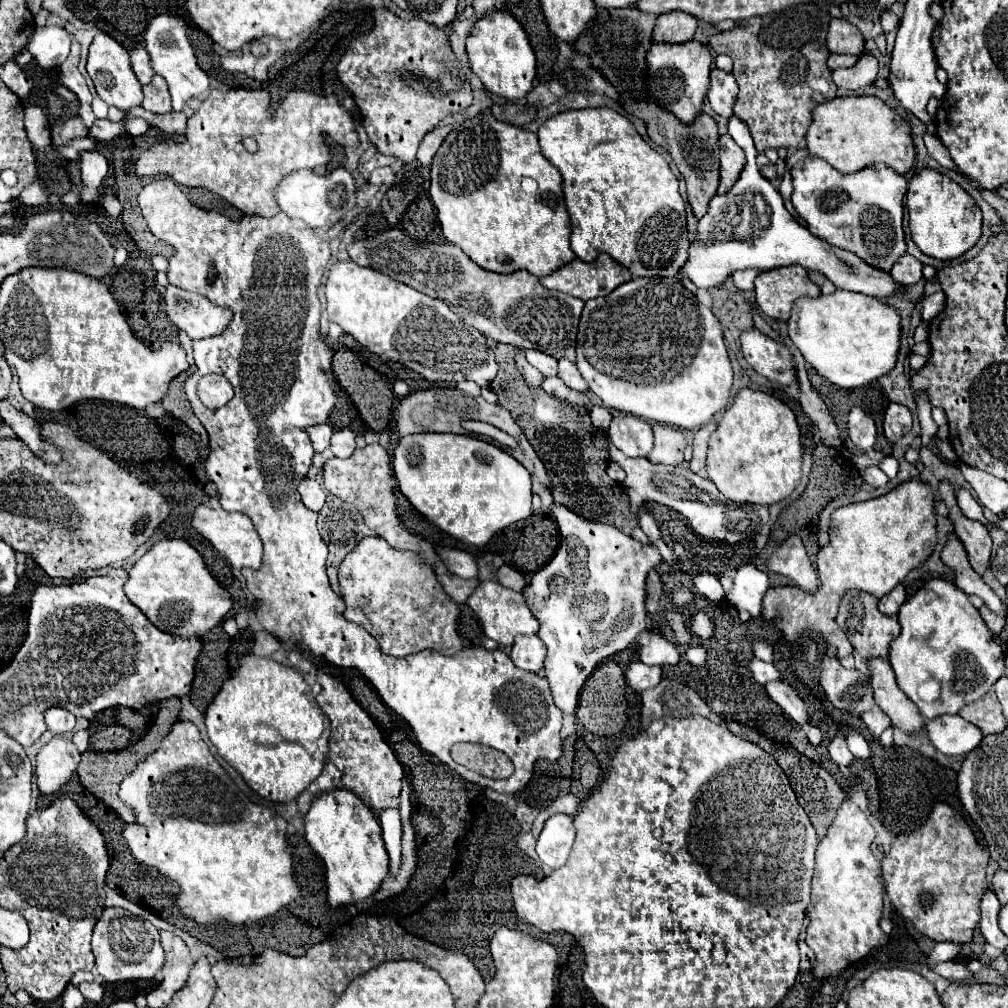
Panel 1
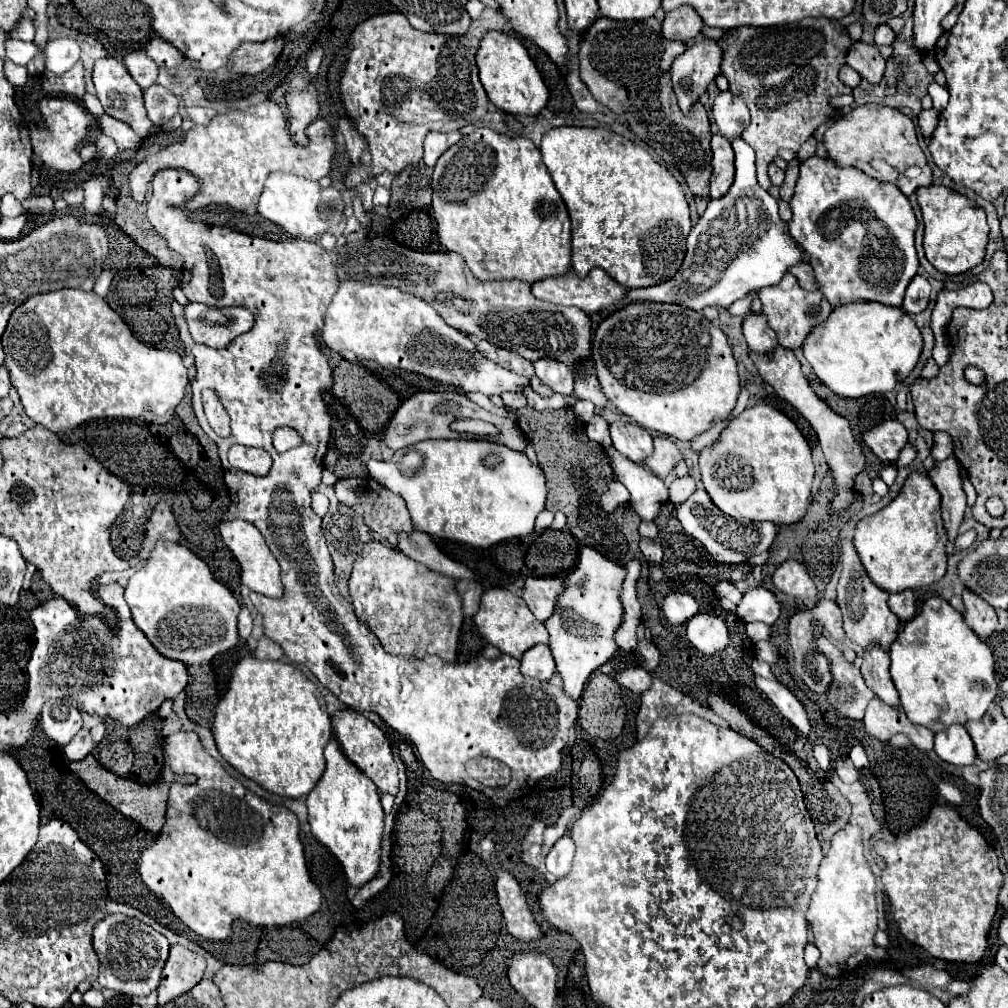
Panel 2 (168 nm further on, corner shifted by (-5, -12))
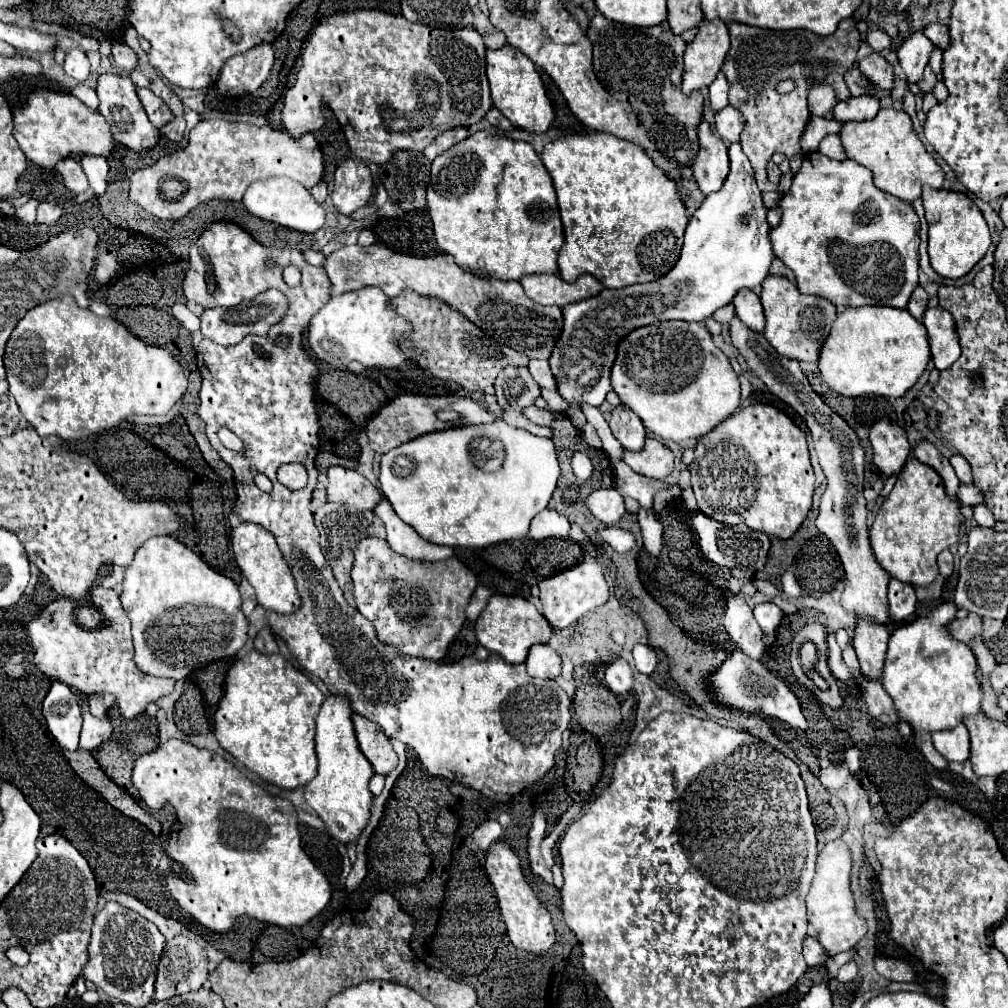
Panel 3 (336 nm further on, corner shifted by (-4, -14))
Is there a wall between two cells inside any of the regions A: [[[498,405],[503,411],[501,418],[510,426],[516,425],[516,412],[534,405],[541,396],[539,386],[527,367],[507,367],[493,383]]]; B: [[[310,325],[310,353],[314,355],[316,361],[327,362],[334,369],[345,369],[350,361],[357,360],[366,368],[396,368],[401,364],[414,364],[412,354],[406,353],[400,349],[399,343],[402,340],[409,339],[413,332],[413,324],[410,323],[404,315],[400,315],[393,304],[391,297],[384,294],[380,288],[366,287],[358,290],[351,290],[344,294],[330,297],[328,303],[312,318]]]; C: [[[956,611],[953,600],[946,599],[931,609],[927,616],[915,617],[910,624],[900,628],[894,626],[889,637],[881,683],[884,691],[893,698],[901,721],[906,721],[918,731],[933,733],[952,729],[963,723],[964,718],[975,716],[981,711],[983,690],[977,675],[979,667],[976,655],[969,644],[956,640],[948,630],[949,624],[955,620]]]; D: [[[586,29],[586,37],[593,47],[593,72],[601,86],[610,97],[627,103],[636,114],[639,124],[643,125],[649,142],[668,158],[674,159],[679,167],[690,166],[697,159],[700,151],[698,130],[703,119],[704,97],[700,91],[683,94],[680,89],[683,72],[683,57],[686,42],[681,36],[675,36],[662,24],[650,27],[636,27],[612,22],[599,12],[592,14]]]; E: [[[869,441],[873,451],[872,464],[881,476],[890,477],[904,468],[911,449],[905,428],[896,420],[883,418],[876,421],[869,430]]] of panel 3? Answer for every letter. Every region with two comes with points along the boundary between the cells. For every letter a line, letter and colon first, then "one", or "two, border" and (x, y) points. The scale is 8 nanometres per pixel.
A: one
B: one
C: one
D: one
E: one

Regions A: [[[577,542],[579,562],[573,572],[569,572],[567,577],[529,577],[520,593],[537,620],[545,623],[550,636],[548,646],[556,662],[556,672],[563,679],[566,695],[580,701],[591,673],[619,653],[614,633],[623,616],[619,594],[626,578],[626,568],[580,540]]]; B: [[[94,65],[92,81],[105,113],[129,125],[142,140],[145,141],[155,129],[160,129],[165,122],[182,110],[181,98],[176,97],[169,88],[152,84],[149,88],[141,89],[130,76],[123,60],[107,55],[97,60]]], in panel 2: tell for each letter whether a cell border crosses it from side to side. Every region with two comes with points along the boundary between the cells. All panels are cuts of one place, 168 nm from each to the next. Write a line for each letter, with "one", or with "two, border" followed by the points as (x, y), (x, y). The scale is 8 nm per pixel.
A: two, border (566, 577), (563, 591), (557, 599), (554, 611), (545, 622)
B: two, border (142, 89), (144, 108), (148, 119), (155, 128)

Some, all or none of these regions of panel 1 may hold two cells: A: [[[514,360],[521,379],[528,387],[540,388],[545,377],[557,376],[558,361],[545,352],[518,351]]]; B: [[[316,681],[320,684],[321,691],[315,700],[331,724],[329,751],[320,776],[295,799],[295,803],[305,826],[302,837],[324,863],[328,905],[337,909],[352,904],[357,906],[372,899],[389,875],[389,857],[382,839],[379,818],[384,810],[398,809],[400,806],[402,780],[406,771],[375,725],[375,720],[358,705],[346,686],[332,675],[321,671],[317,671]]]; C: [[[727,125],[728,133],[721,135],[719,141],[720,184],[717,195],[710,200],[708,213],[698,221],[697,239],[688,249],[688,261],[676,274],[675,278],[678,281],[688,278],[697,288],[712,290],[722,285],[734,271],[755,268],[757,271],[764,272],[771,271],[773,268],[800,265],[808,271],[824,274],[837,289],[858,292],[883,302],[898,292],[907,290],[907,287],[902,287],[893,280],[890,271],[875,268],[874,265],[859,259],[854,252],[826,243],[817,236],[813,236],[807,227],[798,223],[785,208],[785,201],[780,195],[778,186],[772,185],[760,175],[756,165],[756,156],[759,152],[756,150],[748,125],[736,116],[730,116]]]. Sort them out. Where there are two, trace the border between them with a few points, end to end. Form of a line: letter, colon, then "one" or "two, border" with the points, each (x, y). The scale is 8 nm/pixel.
A: two, border (524, 351), (524, 358), (544, 377)
B: two, border (303, 818), (311, 802), (318, 795), (330, 789), (344, 788), (356, 794), (378, 819)
C: two, border (728, 133), (743, 151), (744, 165), (739, 178), (732, 186), (717, 195)

